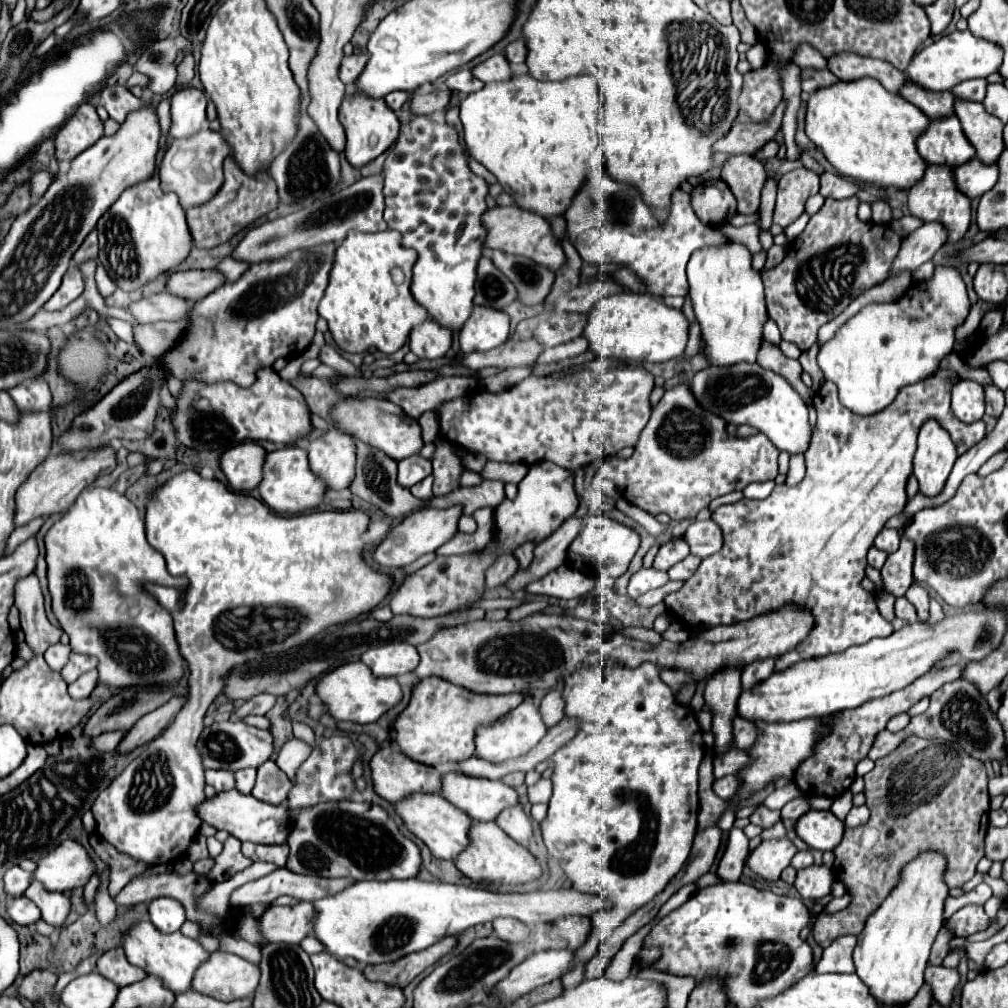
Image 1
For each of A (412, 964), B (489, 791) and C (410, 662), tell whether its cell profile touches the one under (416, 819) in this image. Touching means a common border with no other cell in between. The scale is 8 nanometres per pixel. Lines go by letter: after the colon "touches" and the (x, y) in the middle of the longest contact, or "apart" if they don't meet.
A: apart
B: touches (456, 806)
C: apart

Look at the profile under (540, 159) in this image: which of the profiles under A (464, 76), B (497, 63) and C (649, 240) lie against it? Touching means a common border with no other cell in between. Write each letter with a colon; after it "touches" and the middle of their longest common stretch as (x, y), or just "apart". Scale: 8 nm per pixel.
A: touches (474, 91)
B: touches (501, 81)
C: touches (572, 199)

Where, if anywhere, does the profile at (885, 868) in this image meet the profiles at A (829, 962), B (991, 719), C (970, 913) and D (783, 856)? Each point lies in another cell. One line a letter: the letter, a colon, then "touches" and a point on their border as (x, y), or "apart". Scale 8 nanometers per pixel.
A: touches (839, 936)
B: touches (940, 742)
C: apart
D: apart

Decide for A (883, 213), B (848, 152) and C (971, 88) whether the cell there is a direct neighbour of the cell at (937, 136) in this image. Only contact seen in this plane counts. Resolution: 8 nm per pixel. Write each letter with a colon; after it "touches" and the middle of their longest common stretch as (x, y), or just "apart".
A: apart
B: touches (916, 145)
C: apart

